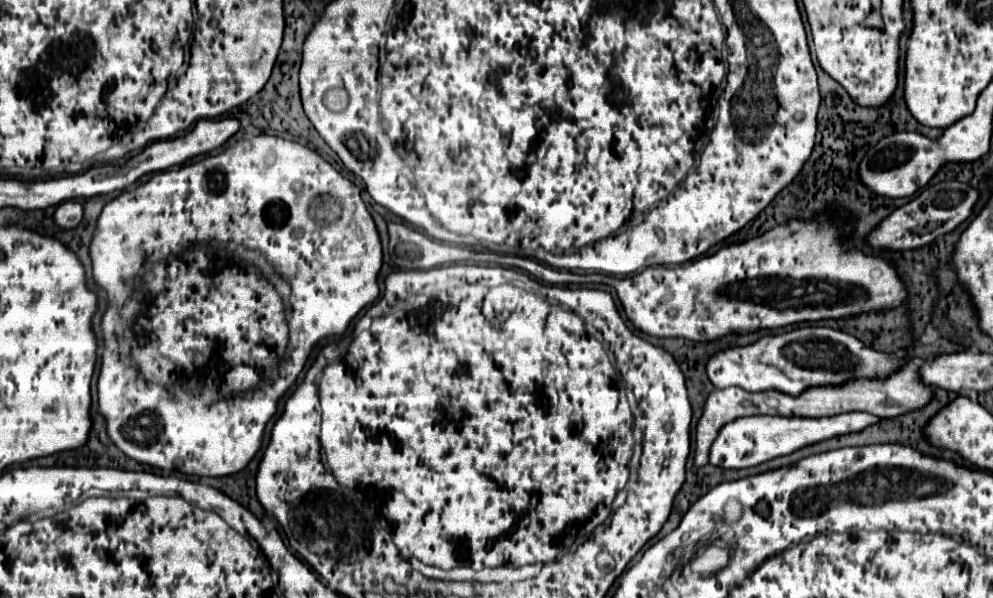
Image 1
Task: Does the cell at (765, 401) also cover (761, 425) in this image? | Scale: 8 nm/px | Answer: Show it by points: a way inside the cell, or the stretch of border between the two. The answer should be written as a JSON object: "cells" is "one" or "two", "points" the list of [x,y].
{"cells":"two","points":[[710,463],[711,446],[716,440],[716,435],[719,435],[723,426],[737,418],[756,415],[822,418],[844,413]]}

